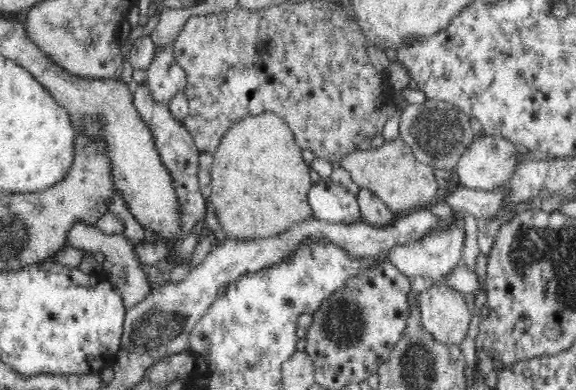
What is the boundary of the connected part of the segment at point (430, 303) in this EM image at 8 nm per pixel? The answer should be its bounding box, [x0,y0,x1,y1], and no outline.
[418,284,472,345]

